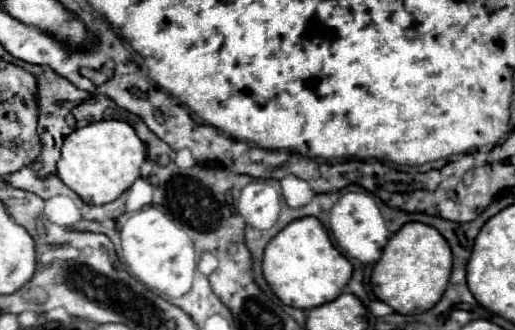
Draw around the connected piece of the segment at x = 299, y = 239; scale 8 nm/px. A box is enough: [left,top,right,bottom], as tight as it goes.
[263,217,353,309]

